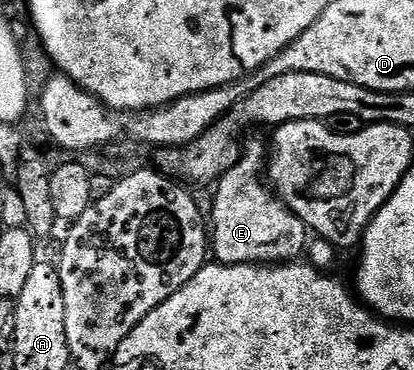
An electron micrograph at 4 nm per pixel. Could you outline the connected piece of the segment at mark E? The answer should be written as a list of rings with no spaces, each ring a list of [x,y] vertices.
[[[252,139],[243,144],[242,154],[215,184],[212,215],[210,211],[210,251],[215,262],[271,265],[291,263],[299,260],[303,251],[305,254],[310,243],[308,226],[282,202],[279,195],[269,190],[262,178],[265,171],[265,140],[263,143],[260,139]]]

